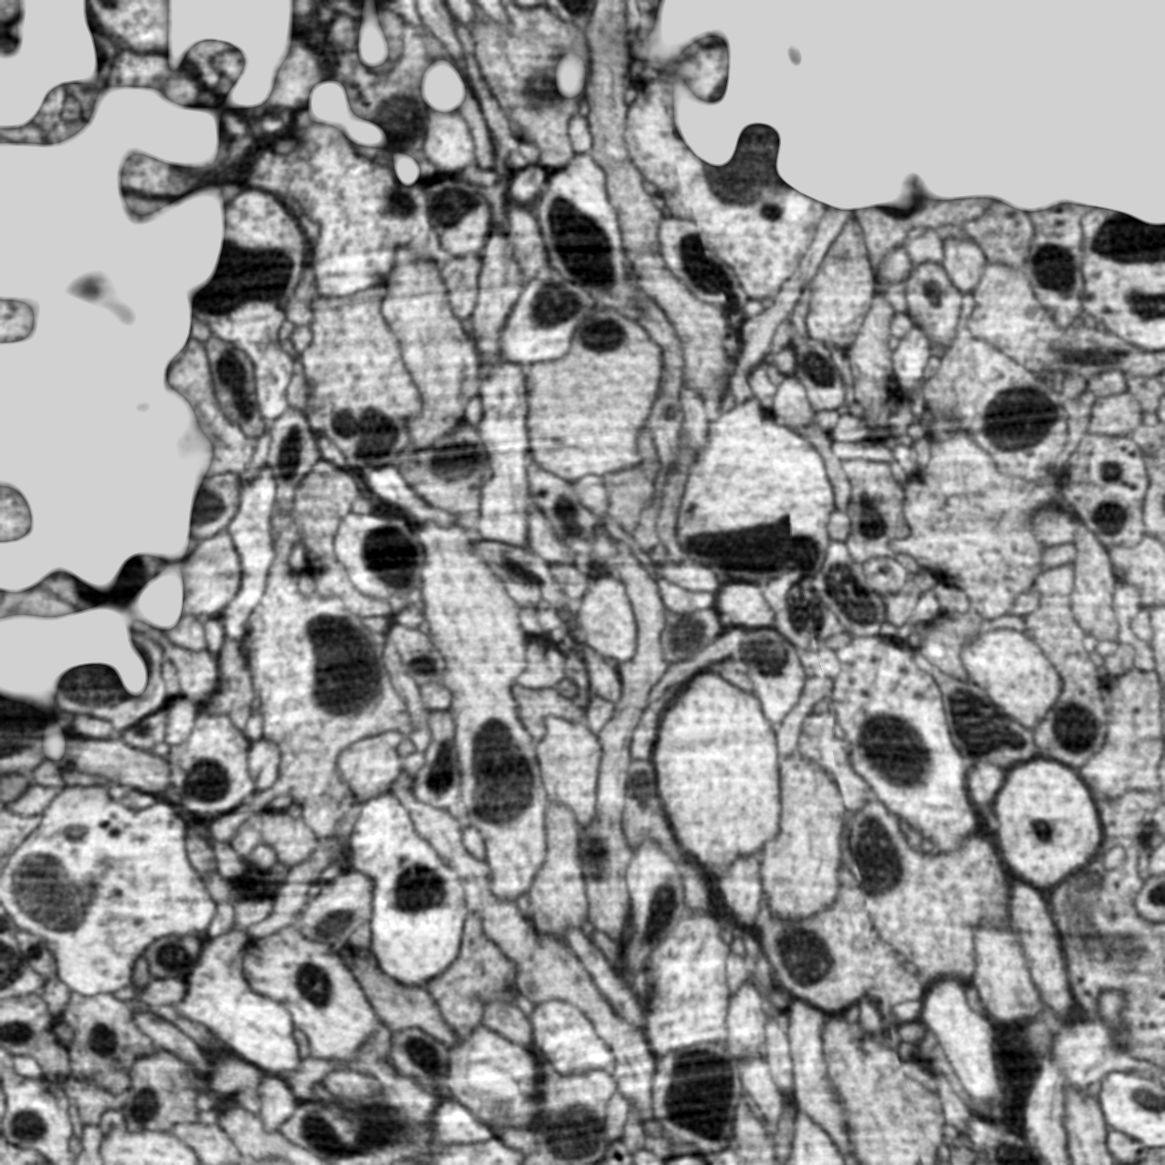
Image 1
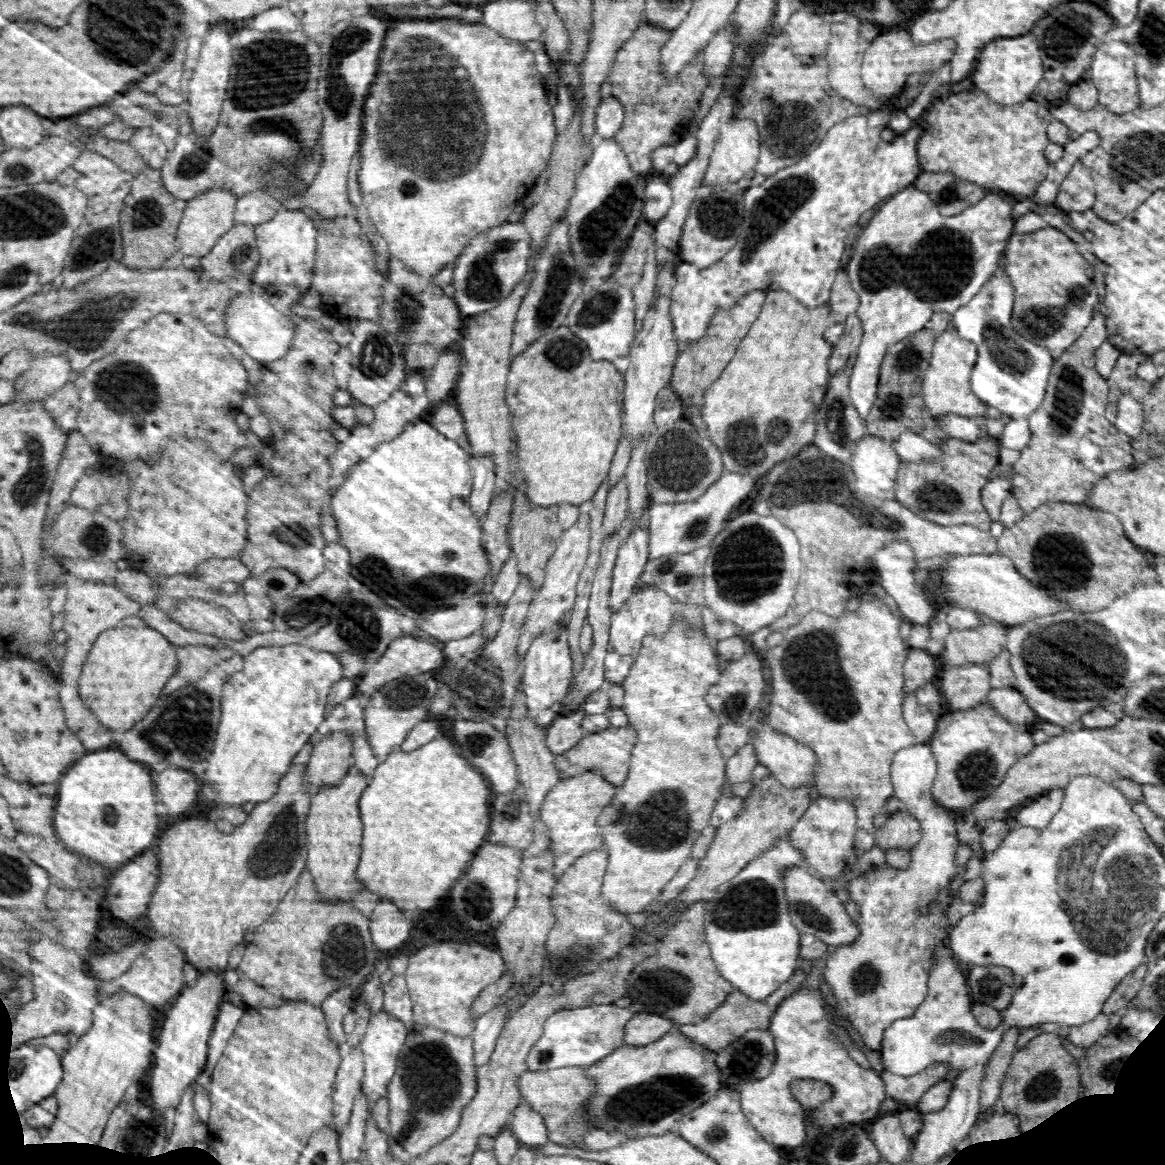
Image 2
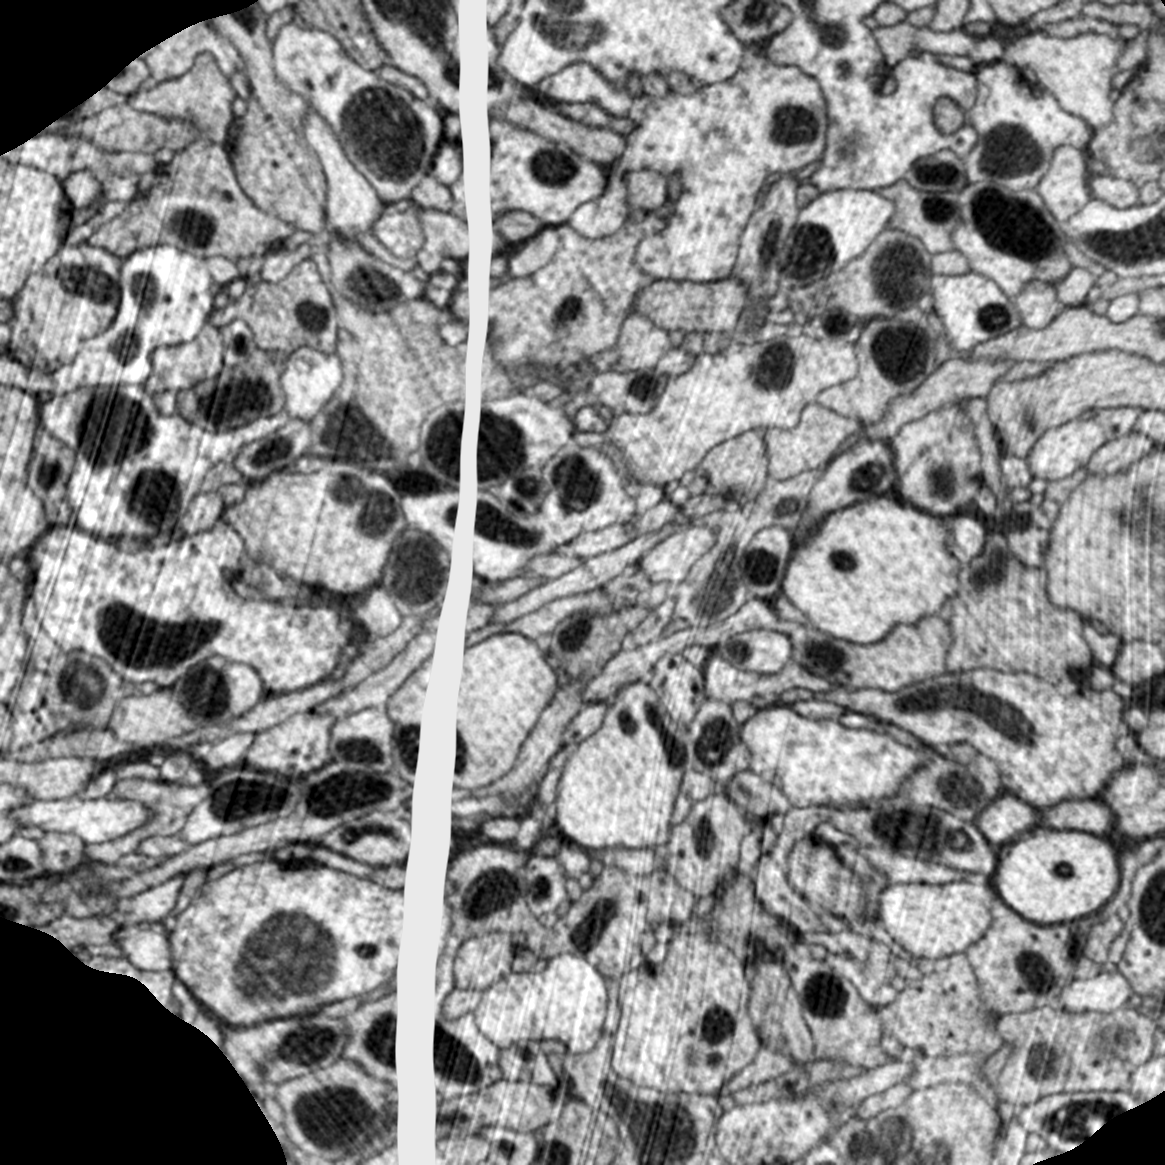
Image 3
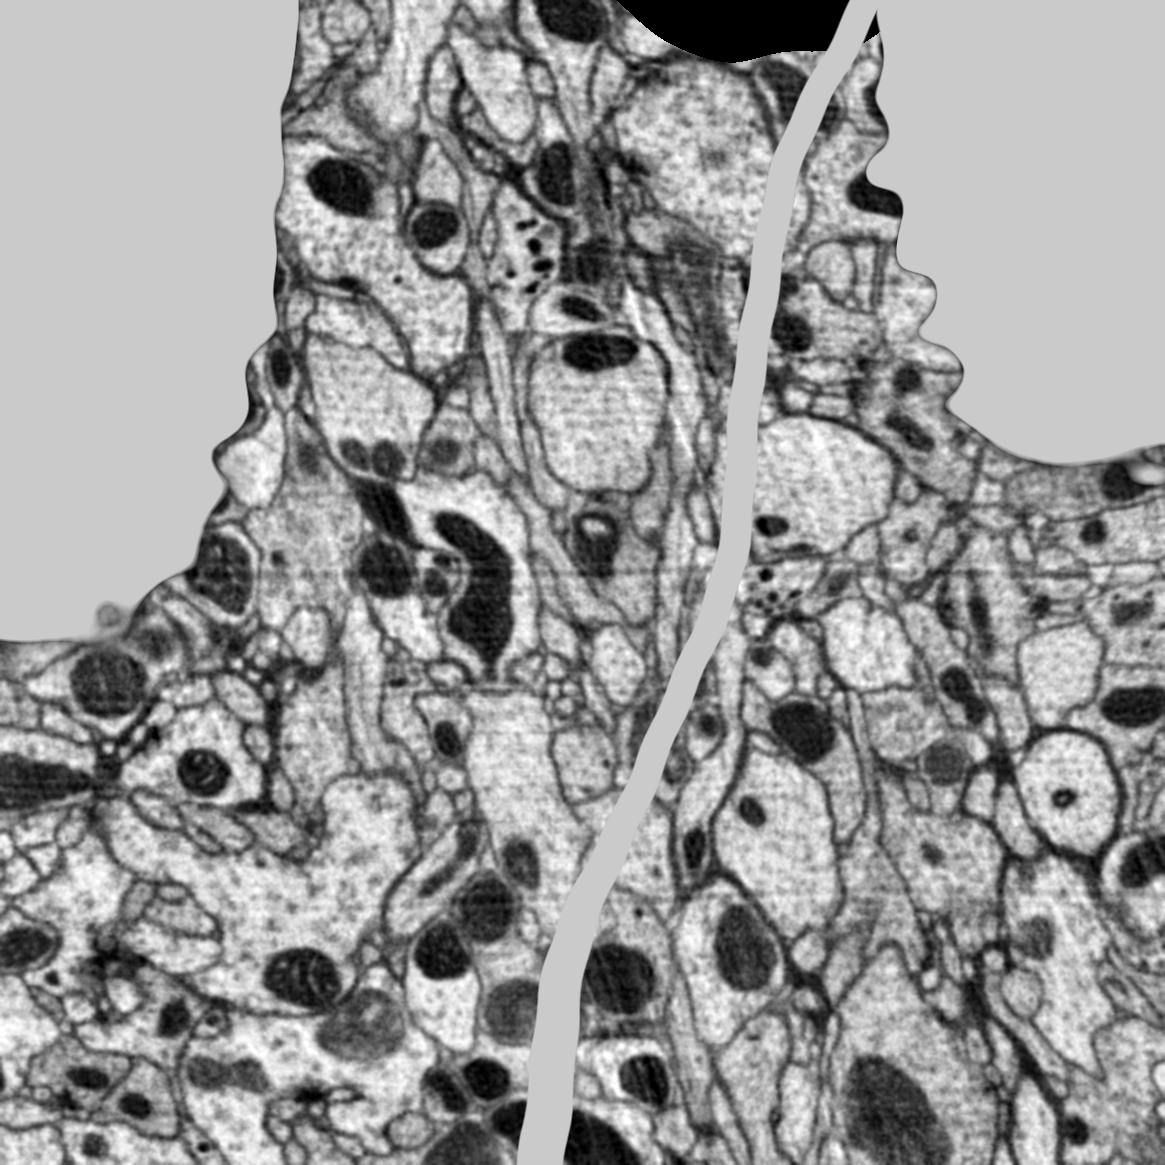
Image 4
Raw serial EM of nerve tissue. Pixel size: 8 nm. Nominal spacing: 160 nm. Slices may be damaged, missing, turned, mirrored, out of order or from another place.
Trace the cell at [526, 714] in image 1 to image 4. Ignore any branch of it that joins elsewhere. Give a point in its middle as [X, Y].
[585, 758]

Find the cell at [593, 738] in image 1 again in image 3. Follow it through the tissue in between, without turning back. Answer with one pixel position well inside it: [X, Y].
[813, 439]

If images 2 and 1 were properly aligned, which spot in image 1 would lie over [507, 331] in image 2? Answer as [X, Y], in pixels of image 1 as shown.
[678, 320]

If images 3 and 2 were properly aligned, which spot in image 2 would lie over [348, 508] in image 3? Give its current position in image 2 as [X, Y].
[756, 432]

